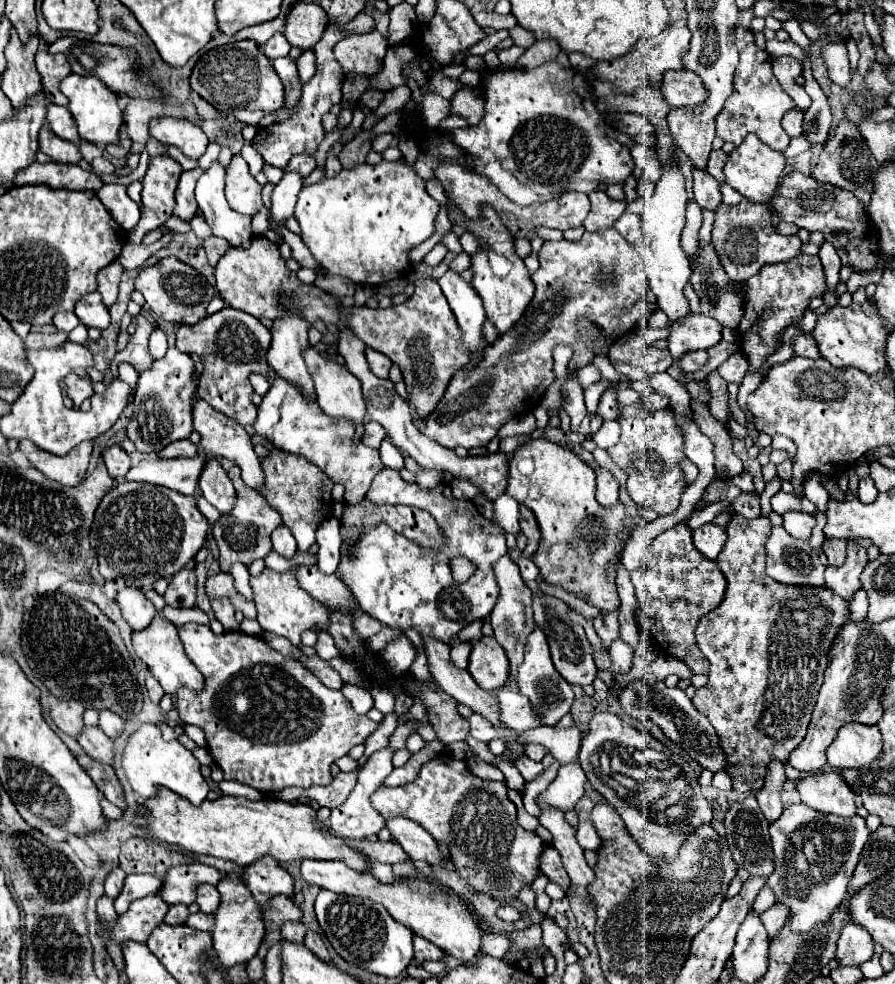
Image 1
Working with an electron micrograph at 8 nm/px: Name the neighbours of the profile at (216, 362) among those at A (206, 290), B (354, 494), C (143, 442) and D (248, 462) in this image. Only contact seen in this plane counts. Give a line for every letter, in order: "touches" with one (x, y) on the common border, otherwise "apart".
A: touches (192, 324)
B: touches (256, 415)
C: touches (182, 350)
D: touches (219, 411)

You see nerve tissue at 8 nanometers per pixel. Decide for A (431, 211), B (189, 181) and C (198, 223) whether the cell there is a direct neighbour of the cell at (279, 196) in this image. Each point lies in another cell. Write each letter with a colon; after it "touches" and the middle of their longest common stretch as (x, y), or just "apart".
A: touches (296, 201)
B: apart
C: apart

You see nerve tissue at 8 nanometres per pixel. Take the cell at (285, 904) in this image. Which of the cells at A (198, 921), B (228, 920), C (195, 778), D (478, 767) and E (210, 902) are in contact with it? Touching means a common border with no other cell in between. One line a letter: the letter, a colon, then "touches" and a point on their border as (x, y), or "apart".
A: apart
B: touches (264, 929)
C: apart
D: apart
E: apart

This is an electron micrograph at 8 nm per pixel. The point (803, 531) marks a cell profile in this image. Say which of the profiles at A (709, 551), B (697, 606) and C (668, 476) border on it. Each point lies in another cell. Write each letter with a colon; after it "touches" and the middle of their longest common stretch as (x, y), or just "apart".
A: apart
B: apart
C: apart

